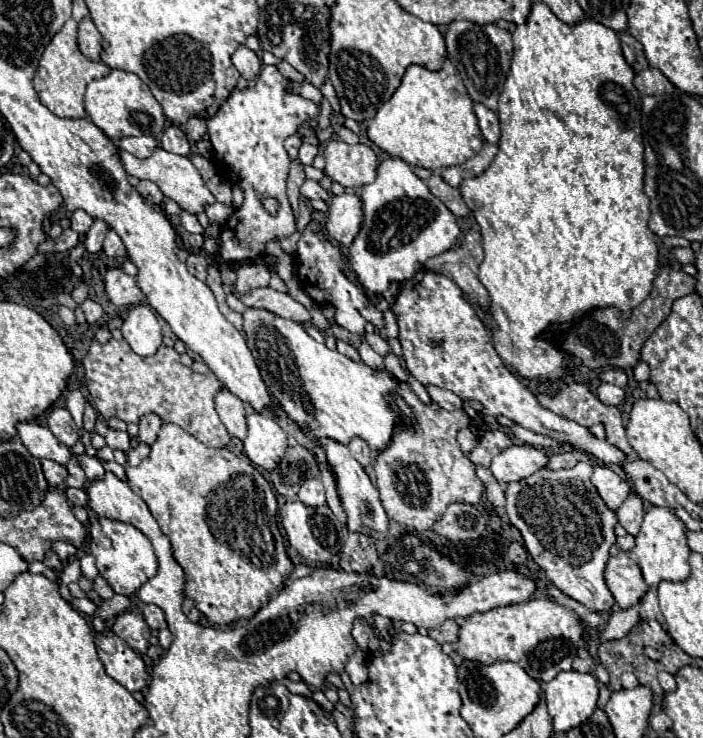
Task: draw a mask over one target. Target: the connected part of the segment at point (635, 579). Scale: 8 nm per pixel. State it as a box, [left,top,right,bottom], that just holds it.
[604,551,648,609]

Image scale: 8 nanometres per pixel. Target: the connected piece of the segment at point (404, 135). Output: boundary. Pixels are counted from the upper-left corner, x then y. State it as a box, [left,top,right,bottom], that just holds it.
[368,59,484,171]

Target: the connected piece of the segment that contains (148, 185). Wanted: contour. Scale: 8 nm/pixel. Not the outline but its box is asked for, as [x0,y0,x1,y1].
[136,181,164,205]

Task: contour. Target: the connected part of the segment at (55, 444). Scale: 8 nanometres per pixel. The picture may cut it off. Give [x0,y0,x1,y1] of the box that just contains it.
[16,421,70,465]

